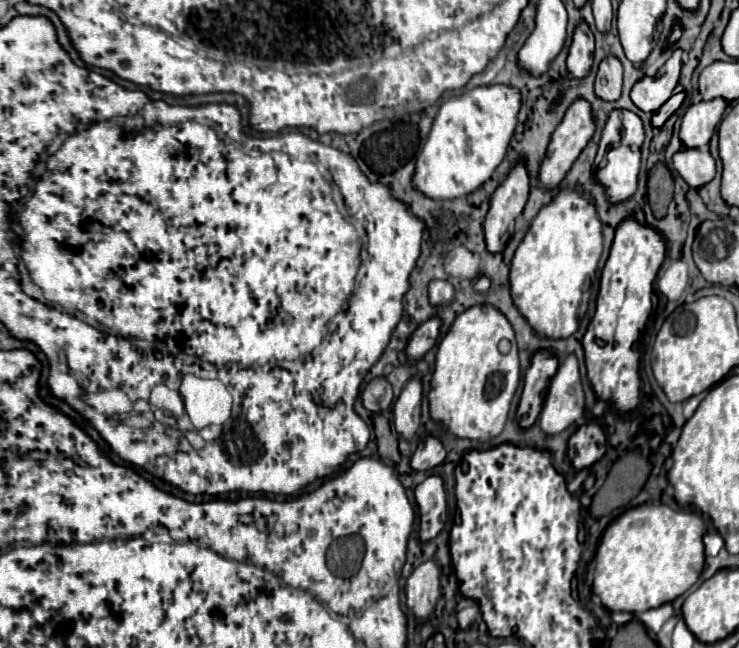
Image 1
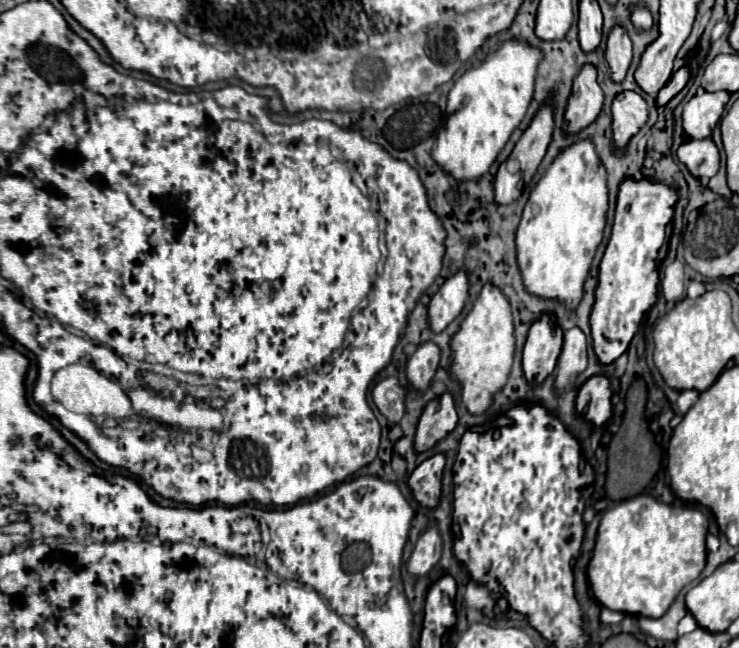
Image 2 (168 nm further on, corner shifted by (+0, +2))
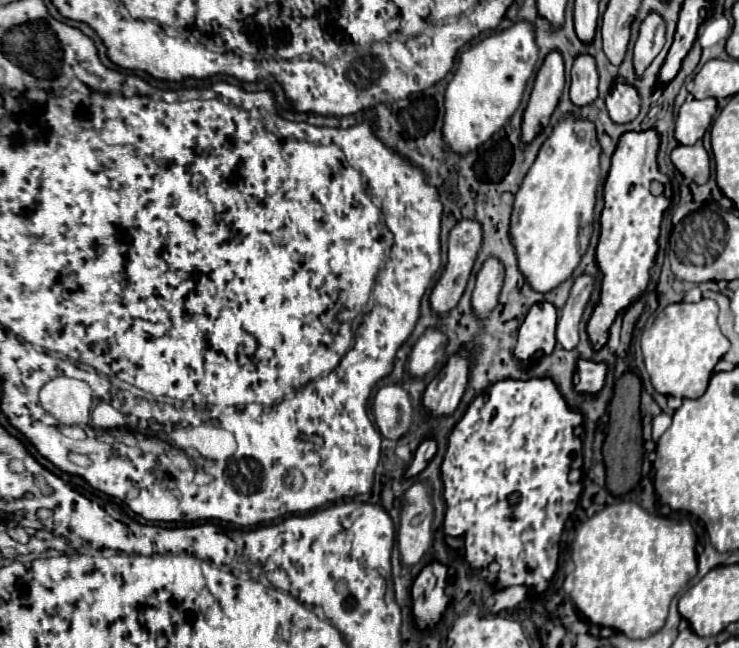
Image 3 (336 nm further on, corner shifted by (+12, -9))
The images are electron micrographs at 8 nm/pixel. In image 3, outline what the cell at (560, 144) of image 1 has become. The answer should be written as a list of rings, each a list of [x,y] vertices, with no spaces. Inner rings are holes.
[[[580,55],[572,65],[570,101],[576,107],[590,105],[598,97],[598,73],[596,63],[590,55]]]

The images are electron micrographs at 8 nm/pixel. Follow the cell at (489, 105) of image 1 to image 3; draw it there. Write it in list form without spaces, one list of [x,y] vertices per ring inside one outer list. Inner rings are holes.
[[[514,23],[502,33],[494,33],[468,51],[460,55],[460,65],[452,77],[452,81],[446,87],[446,99],[444,99],[444,127],[442,127],[442,139],[448,151],[456,151],[456,155],[468,155],[468,151],[478,151],[480,145],[484,145],[504,123],[510,121],[514,111],[520,105],[524,87],[528,77],[534,71],[534,65],[538,61],[538,47],[534,41],[532,25],[530,23]]]

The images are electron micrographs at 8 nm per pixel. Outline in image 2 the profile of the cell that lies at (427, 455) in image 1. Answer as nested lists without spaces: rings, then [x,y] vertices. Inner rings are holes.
[[[444,392],[442,396],[430,400],[418,422],[414,440],[416,450],[424,452],[432,448],[438,440],[442,440],[448,432],[452,432],[456,424],[458,424],[458,412],[452,392]]]

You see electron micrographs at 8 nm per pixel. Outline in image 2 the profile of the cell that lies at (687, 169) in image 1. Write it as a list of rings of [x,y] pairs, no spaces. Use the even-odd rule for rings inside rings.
[[[712,138],[704,140],[686,140],[678,148],[678,160],[686,164],[692,176],[712,178],[720,168],[720,152]]]

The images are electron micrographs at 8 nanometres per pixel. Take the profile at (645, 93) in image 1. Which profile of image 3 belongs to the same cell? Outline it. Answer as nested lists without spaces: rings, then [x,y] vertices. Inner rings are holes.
[[[652,11],[640,25],[640,35],[634,45],[634,71],[638,77],[650,67],[666,45],[666,21],[660,13]]]

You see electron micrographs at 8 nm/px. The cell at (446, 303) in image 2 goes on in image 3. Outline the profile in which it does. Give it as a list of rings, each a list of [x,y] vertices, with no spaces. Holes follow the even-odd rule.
[[[460,221],[452,233],[450,233],[450,239],[448,239],[448,263],[446,263],[446,269],[444,273],[440,275],[436,287],[432,289],[430,293],[430,307],[432,311],[438,315],[438,317],[444,317],[448,315],[448,311],[452,311],[456,307],[456,303],[460,301],[464,289],[466,289],[466,283],[468,283],[468,277],[470,277],[470,271],[472,271],[472,265],[474,265],[474,259],[480,251],[480,245],[482,245],[482,229],[480,229],[480,223],[476,221]]]

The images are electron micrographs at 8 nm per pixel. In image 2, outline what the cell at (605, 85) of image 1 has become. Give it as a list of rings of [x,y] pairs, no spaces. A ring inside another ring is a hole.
[[[616,24],[608,36],[606,60],[612,68],[612,80],[622,82],[626,76],[626,70],[632,62],[632,40],[630,40],[626,28],[620,24]]]

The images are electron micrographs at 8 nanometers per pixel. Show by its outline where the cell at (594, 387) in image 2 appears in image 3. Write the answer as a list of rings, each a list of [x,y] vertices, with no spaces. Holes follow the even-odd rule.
[[[578,361],[578,381],[574,381],[574,387],[582,395],[596,395],[604,387],[606,377],[606,365],[604,363],[592,363],[592,361]]]

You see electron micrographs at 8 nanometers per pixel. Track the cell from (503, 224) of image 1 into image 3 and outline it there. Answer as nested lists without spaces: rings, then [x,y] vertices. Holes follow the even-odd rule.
[[[552,51],[538,75],[536,75],[536,83],[528,101],[528,107],[524,111],[524,119],[522,119],[522,133],[520,133],[520,141],[524,145],[532,143],[534,137],[538,133],[542,133],[542,129],[548,125],[550,115],[554,113],[556,105],[558,105],[558,97],[564,89],[564,61],[562,55]]]

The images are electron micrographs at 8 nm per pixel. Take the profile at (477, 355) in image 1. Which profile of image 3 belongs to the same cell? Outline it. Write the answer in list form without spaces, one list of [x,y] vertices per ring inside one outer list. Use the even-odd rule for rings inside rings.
[[[488,259],[478,277],[476,277],[476,287],[472,293],[472,309],[476,319],[486,319],[494,307],[498,305],[498,293],[502,289],[504,281],[504,269],[498,259]]]

